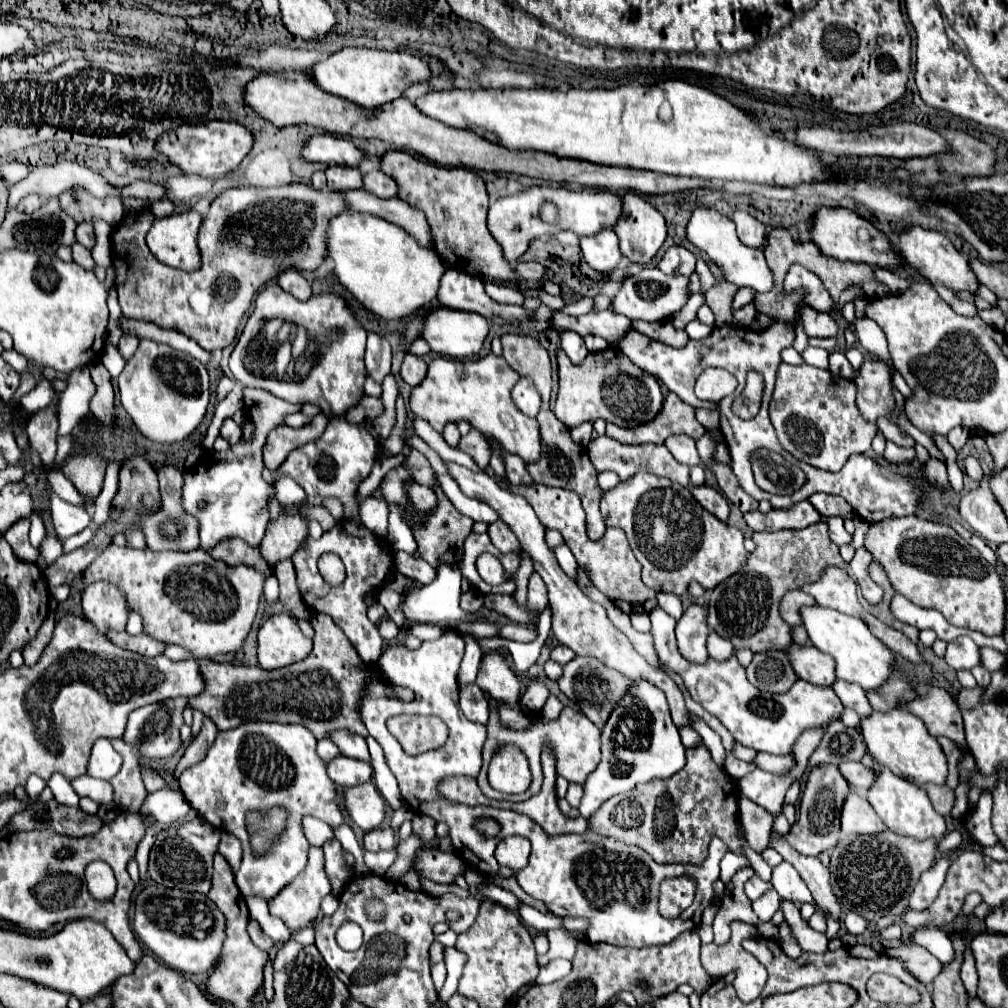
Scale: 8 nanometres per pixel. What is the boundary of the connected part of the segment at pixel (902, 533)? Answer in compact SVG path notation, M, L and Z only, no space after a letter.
M919 516L887 518L869 526L865 548L887 572L895 592L913 604L941 612L955 626L979 630L987 636L1003 634L1005 588L1001 576L951 526L927 522Z

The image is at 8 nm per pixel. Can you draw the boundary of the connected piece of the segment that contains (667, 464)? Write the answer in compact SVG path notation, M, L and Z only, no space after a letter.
M595 436L589 446L587 446L587 452L589 452L589 458L591 462L595 464L595 468L599 472L603 470L615 470L621 480L629 480L631 476L635 476L635 472L639 472L639 468L643 468L643 472L655 472L659 476L665 476L673 482L679 482L683 486L689 486L689 468L679 464L665 448L663 444L657 446L657 444L641 444L641 446L627 446L627 444L621 444L617 440L611 440L609 436Z

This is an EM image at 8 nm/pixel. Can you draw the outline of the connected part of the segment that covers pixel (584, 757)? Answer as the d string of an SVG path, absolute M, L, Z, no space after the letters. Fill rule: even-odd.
M497 708L491 710L491 718L489 718L489 724L487 724L487 730L489 730L489 736L487 736L487 742L485 742L485 748L482 750L482 766L479 776L477 776L477 782L479 782L479 788L481 792L491 799L495 800L509 800L511 802L523 802L531 796L535 796L539 790L541 790L541 782L543 782L543 774L541 774L541 752L545 746L551 748L553 756L555 756L555 768L557 768L557 774L567 778L569 782L577 782L577 784L585 784L587 776L597 768L599 760L601 760L601 728L597 728L585 714L577 712L575 708L563 708L561 716L553 722L541 722L539 716L531 716L531 728L525 732L525 730L511 730L511 728L503 728L499 724L499 716L497 716ZM501 746L517 746L523 754L527 754L527 760L529 760L529 768L533 772L533 792L523 792L523 794L503 794L499 792L489 784L487 780L487 768L489 768L489 762L493 758L493 754L501 748Z

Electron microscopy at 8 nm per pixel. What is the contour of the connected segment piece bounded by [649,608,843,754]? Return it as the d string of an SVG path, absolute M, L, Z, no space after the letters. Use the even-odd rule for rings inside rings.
M661 608L653 610L649 618L651 618L653 646L659 662L665 664L669 670L677 672L683 678L683 686L687 688L691 698L699 702L709 714L717 716L719 722L733 734L733 738L747 748L767 754L789 754L795 740L807 728L827 726L829 722L837 720L843 712L843 704L831 688L807 684L805 680L797 680L787 692L781 694L761 692L759 688L749 684L745 676L745 668L739 664L735 652L733 656L721 662L707 658L707 662L703 664L691 664L677 650L677 640L675 640L677 620L671 618L667 612L663 612Z

